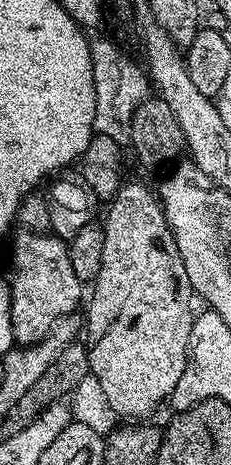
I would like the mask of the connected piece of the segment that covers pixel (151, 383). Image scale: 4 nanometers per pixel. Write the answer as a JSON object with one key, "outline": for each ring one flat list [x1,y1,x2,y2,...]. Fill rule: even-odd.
{"outline":[[121,188,118,191,122,201,111,200,108,205,110,210,104,220,103,263,98,277,92,282,94,294,86,309,86,321,84,317,84,333,91,337,86,354,90,360,89,373,96,375,117,416,146,419,161,401,163,404,169,398,176,383,180,383,195,314,190,313,192,290,188,271,184,271,174,232,168,227,166,210,157,192,153,188,149,193,130,193,130,189]]}

